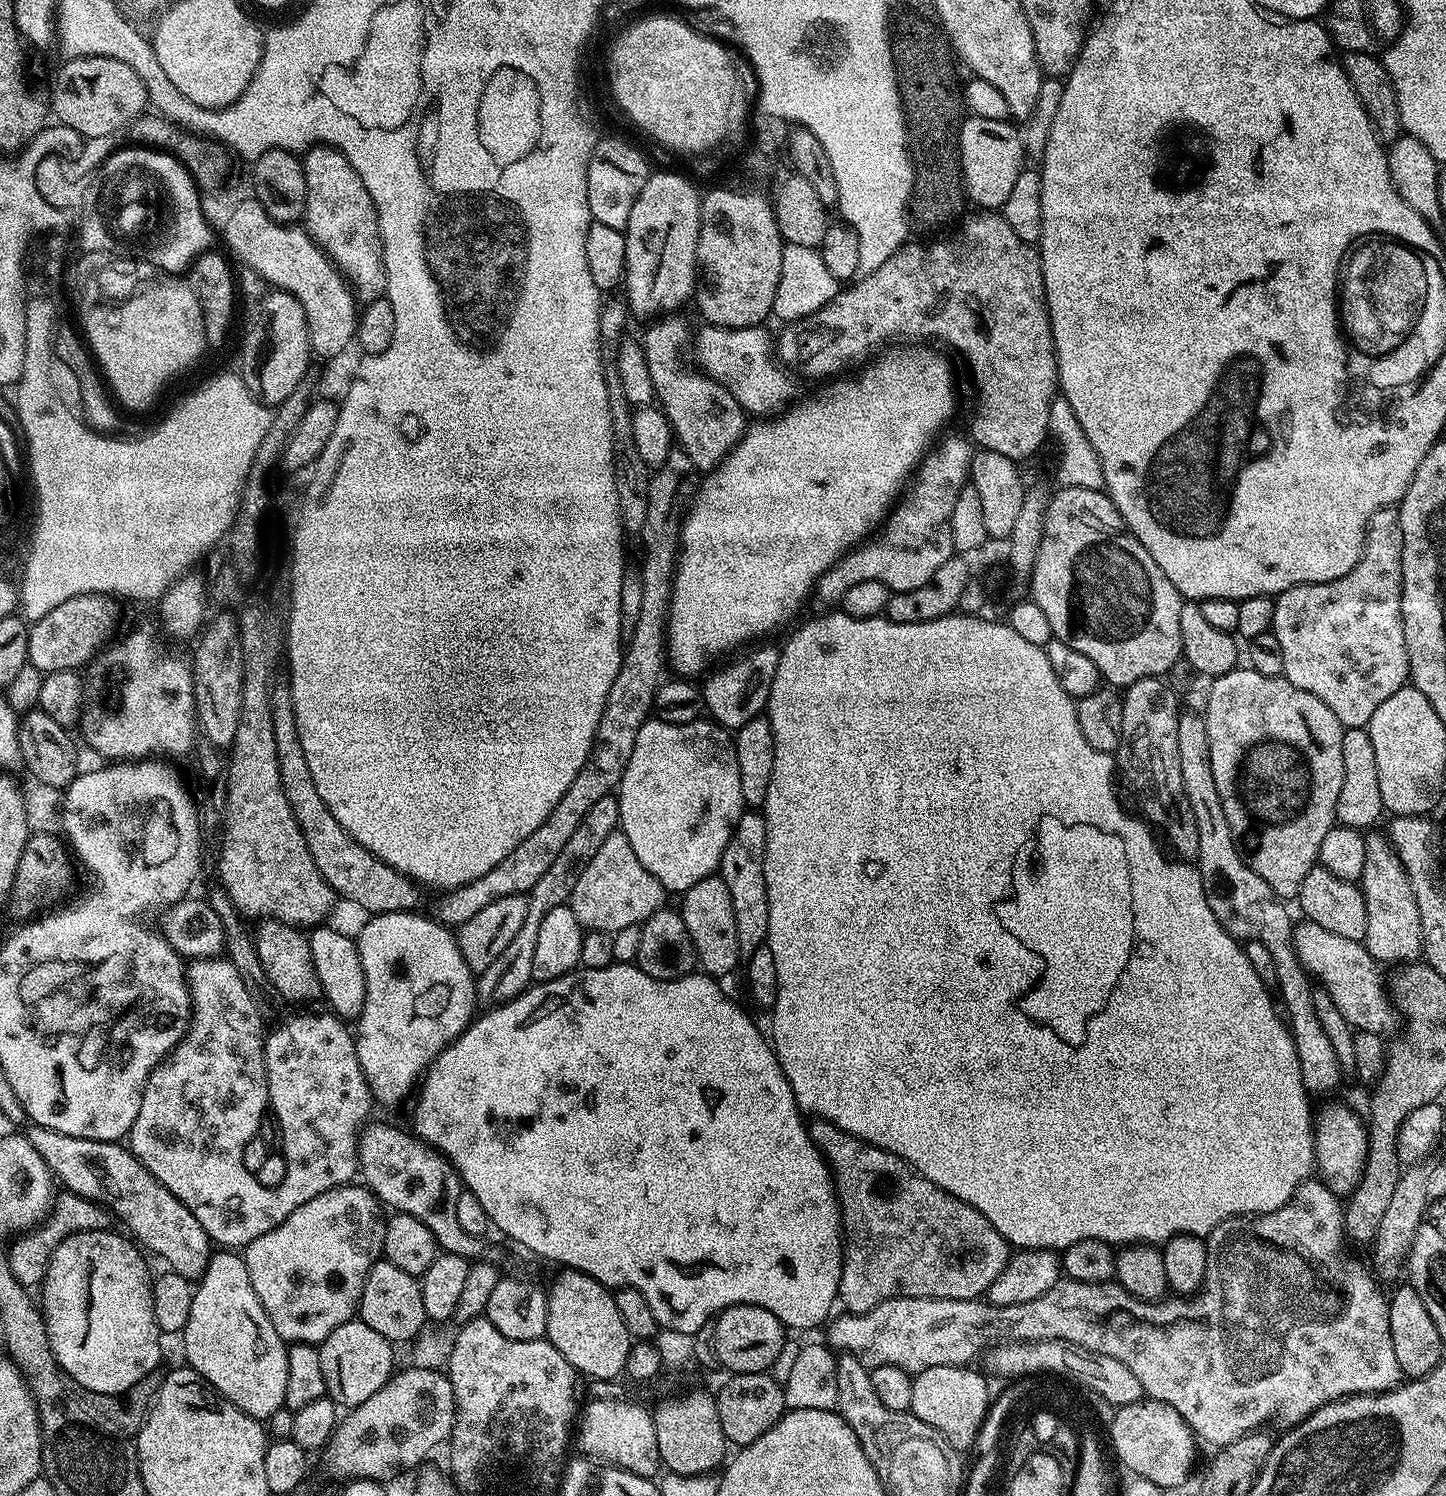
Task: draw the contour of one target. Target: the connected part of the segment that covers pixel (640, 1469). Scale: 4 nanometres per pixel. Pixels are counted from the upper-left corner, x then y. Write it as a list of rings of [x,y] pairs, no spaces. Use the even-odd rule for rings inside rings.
[[[595,1398],[589,1399],[588,1405],[581,1407],[578,1412],[578,1419],[574,1424],[574,1444],[577,1444],[581,1448],[583,1455],[585,1457],[599,1460],[606,1464],[613,1464],[615,1468],[624,1468],[628,1472],[633,1472],[639,1476],[647,1476],[649,1478],[655,1477],[656,1471],[661,1471],[662,1465],[660,1463],[660,1455],[658,1454],[658,1434],[654,1434],[654,1422],[652,1421],[653,1413],[651,1411],[647,1412],[640,1404],[630,1404],[626,1398],[621,1398],[618,1400],[597,1400]]]

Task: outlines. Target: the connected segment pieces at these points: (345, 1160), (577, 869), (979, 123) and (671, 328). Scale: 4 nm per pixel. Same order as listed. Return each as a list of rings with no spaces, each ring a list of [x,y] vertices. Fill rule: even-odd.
[[[227,958],[214,960],[194,960],[187,965],[188,991],[190,993],[190,1025],[186,1035],[180,1043],[156,1065],[156,1069],[148,1075],[146,1086],[142,1090],[142,1105],[139,1114],[134,1120],[134,1126],[128,1135],[129,1151],[135,1154],[140,1162],[154,1177],[197,1218],[202,1228],[206,1230],[209,1239],[219,1247],[230,1250],[238,1250],[248,1245],[254,1238],[261,1237],[274,1227],[280,1225],[299,1206],[305,1205],[311,1198],[318,1198],[318,1194],[326,1194],[326,1190],[341,1188],[344,1184],[353,1183],[357,1179],[360,1167],[360,1134],[369,1123],[368,1115],[372,1112],[374,1097],[368,1080],[364,1077],[362,1066],[358,1062],[356,1053],[356,1041],[349,1025],[331,1011],[304,1012],[301,1016],[292,1016],[284,1020],[264,1040],[264,1020],[260,1017],[260,1008],[252,997],[253,989],[242,978],[242,974],[236,969],[235,964]],[[268,1100],[272,1103],[271,1115],[276,1116],[282,1128],[282,1154],[286,1158],[286,1178],[282,1185],[276,1188],[262,1186],[258,1182],[255,1172],[246,1170],[242,1162],[242,1150],[246,1150],[246,1142],[250,1142],[257,1135],[260,1120],[266,1115]]]
[[[609,794],[598,798],[598,802],[594,802],[594,806],[590,806],[590,810],[586,810],[586,818],[582,818],[578,830],[574,830],[574,835],[567,840],[566,847],[558,853],[558,858],[554,858],[550,870],[546,870],[546,874],[542,874],[542,878],[538,878],[538,882],[534,882],[532,891],[527,893],[528,909],[526,910],[526,922],[522,922],[522,930],[518,930],[514,942],[510,942],[510,946],[506,946],[506,950],[502,950],[502,954],[496,959],[494,966],[490,966],[490,970],[479,973],[478,992],[481,997],[489,996],[492,1002],[512,1000],[533,983],[532,955],[534,954],[534,945],[538,942],[538,926],[542,922],[542,918],[546,914],[550,914],[550,910],[571,901],[574,886],[578,886],[578,878],[582,878],[582,870],[586,870],[590,858],[594,858],[594,854],[598,854],[602,842],[606,842],[606,838],[610,838],[610,834],[617,831],[619,827],[620,802],[615,795]]]
[[[969,115],[960,125],[960,165],[964,171],[964,191],[967,199],[972,200],[984,210],[1003,209],[1006,198],[1010,198],[1010,190],[1018,174],[1026,167],[1026,153],[1021,133],[1011,128],[1008,120],[991,120]]]
[[[664,314],[653,319],[644,332],[642,347],[646,366],[650,366],[650,378],[654,381],[655,403],[672,427],[679,451],[693,469],[701,468],[701,473],[708,474],[727,458],[744,436],[746,413],[717,380],[688,361],[688,343],[691,340],[693,343],[694,332],[678,315]]]

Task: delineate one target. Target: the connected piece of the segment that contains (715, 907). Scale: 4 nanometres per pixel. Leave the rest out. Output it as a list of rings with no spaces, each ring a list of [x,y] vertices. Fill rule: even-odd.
[[[718,874],[702,878],[702,882],[694,882],[694,886],[690,886],[690,890],[686,890],[679,900],[678,911],[682,922],[686,922],[686,930],[690,930],[699,967],[713,978],[730,975],[736,963],[741,963],[742,957],[738,930],[734,926],[734,906],[724,879]]]

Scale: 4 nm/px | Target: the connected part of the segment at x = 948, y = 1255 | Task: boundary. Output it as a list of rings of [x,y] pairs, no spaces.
[[[816,1118],[811,1122],[807,1125],[808,1137],[824,1157],[836,1188],[836,1201],[840,1203],[844,1261],[838,1300],[841,1305],[844,1303],[845,1313],[869,1312],[874,1306],[899,1296],[974,1300],[987,1293],[990,1282],[1006,1270],[1010,1245],[986,1217],[930,1182],[930,1178],[911,1168],[902,1158],[842,1131],[830,1120]]]

